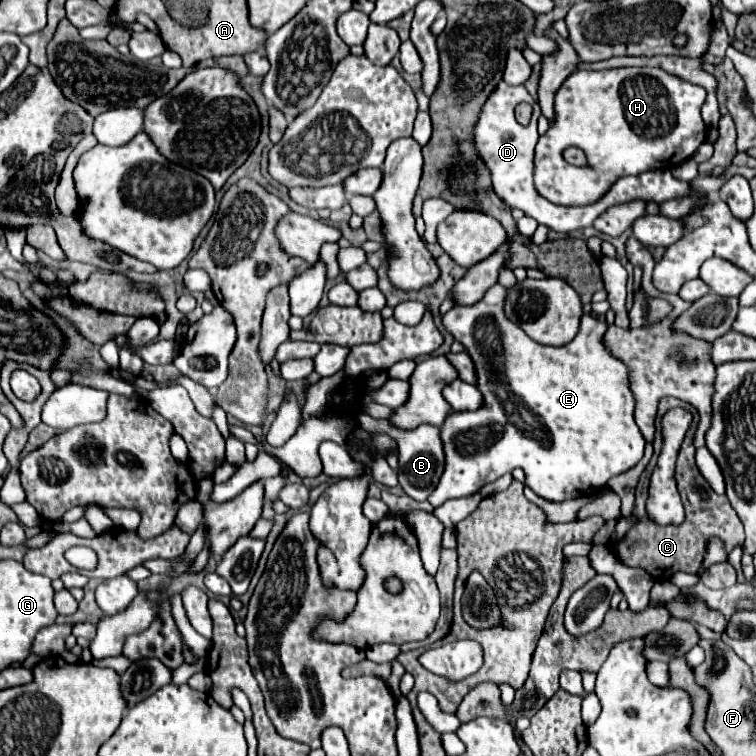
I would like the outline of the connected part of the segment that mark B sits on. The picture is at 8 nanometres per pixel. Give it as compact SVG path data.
M360 411L356 415L356 421L368 431L368 433L384 433L390 435L396 443L398 443L398 457L400 457L400 467L398 467L398 479L400 485L404 487L406 495L410 495L416 501L424 501L428 499L428 495L434 491L434 487L438 485L442 473L444 473L444 447L442 447L442 437L440 437L440 427L434 425L418 425L414 429L406 429L402 431L400 427L394 427L392 423L388 423L388 419L374 419L368 413Z

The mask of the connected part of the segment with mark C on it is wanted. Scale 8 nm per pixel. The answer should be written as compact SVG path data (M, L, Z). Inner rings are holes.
M694 429L686 433L686 439L682 443L678 461L676 461L676 481L678 481L678 491L682 495L684 507L686 507L686 519L680 525L658 525L652 521L646 513L646 499L648 499L648 485L650 485L650 475L652 475L652 465L646 467L646 471L640 477L640 491L638 491L638 505L636 513L640 515L640 525L636 525L624 539L620 547L612 547L614 553L620 555L620 559L630 565L630 567L642 567L646 569L656 581L668 581L676 571L686 571L686 573L696 573L698 567L702 567L702 559L706 555L706 539L710 535L720 535L720 539L726 539L726 547L730 551L736 545L742 545L744 539L744 527L738 515L734 513L730 501L726 495L716 495L708 481L702 477L702 473L696 467L694 459L696 447L694 447ZM698 489L704 489L708 493L708 499L702 499L698 495Z

